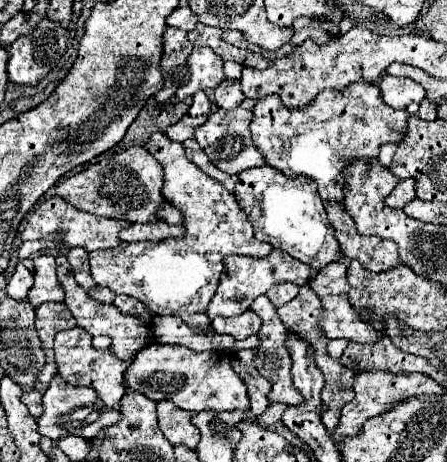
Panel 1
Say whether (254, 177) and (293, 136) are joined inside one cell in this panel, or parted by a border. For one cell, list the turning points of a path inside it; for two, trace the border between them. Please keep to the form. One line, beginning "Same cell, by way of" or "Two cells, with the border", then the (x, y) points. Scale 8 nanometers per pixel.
Two cells, with the border (266, 163), (269, 166), (273, 166), (273, 168), (277, 168), (277, 170), (280, 170), (289, 178), (296, 178), (297, 176), (308, 176), (309, 178)

